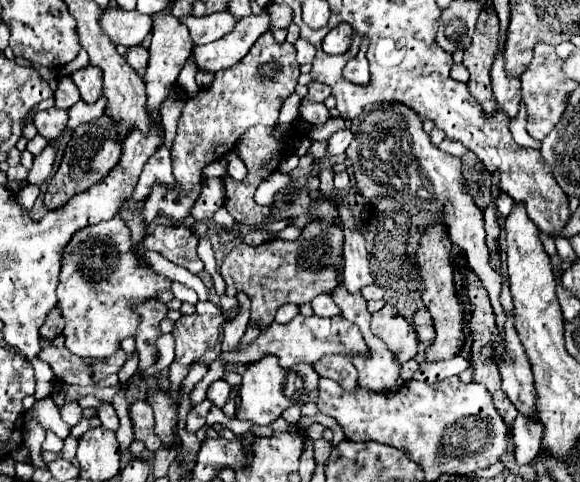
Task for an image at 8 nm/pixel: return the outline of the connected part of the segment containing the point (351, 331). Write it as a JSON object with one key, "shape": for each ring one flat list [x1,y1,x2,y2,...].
{"shape":[[298,314,292,322,288,324,270,324,266,332,262,332,252,344,240,344,240,350,230,352,224,356,224,360,228,364,250,364,256,362,260,356,264,354,276,354,280,358,280,366,290,368,294,364,316,364,320,358,324,356,370,356,370,350,366,348,366,342,360,334,360,328,342,318,342,316,334,316,334,318,320,318,320,316,302,316]]}

